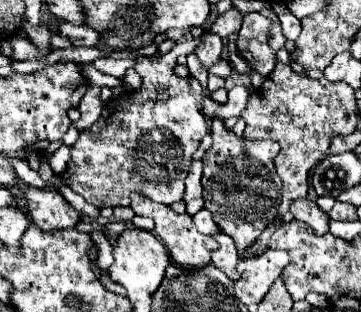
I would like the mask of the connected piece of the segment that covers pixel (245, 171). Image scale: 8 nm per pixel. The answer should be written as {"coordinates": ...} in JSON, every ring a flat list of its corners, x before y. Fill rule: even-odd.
{"coordinates":[[213,119,211,137,213,145,201,159,205,165,205,209,213,213,219,229,231,235,237,251,243,253,277,217,277,209,281,203,281,179,275,171,273,159,279,153,279,143,249,141,237,137,231,129,225,129,223,119]]}

